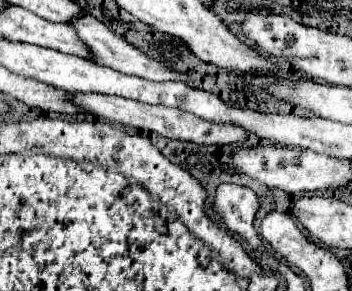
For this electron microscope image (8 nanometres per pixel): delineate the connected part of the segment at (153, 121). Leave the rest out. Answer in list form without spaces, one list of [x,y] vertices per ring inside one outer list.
[[[70,92],[68,96],[70,96],[70,100],[74,100],[76,104],[82,104],[82,108],[86,108],[90,114],[94,114],[98,118],[108,118],[108,120],[120,122],[124,126],[156,132],[156,134],[166,136],[166,138],[178,138],[178,140],[198,142],[198,144],[234,144],[234,146],[242,144],[248,138],[246,130],[242,130],[240,126],[206,122],[206,120],[202,120],[202,118],[198,118],[190,112],[182,112],[178,108],[150,106],[150,104],[142,104],[142,102],[136,102],[136,100],[126,100],[126,98],[118,98],[118,96],[106,96],[106,94],[94,94],[94,92]]]

